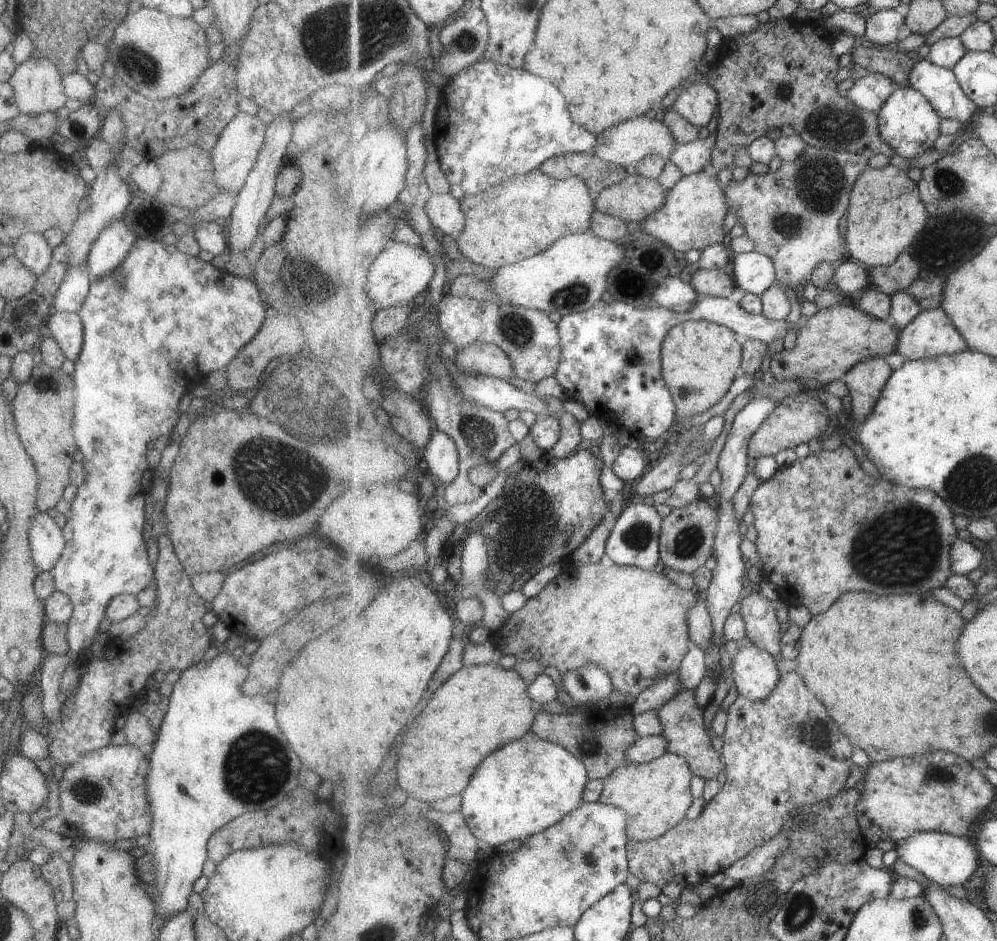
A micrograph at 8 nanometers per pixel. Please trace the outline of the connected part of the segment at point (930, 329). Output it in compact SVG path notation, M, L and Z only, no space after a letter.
M945 308L922 310L900 333L897 353L909 360L969 350L969 344Z

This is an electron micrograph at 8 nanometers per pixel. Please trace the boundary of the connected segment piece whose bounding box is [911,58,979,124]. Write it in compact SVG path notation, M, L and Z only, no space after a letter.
M922 58L913 66L911 87L922 92L925 98L932 102L935 110L939 112L943 119L955 119L965 124L966 122L971 122L977 112L979 112L976 102L969 98L969 95L963 90L954 69L939 66L928 58Z

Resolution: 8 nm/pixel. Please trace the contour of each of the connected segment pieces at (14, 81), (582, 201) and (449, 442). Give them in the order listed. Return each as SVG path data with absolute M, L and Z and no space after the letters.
M30 56L17 65L8 82L19 113L38 116L64 106L68 97L62 88L61 77L55 64L45 56Z
M533 168L521 178L507 180L507 184L497 184L489 191L475 196L464 196L460 205L466 216L466 225L457 239L459 251L467 259L491 271L511 266L513 262L523 262L525 258L543 252L555 240L567 234L590 230L591 218L596 211L596 197L581 176L557 179L545 174L541 168Z
M436 430L433 438L426 444L425 458L429 462L432 482L441 496L445 488L453 484L460 473L460 454L458 444L446 432Z

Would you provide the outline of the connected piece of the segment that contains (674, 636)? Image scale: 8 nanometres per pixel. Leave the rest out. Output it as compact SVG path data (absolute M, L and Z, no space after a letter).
M615 562L610 566L601 563L565 566L565 570L560 572L550 583L547 583L536 596L528 599L527 604L521 610L512 613L509 620L507 620L507 624L499 632L494 633L493 639L504 655L513 654L519 658L519 661L525 659L533 660L535 658L535 660L542 662L545 666L546 664L551 664L551 666L559 668L564 673L569 672L569 670L577 670L579 666L585 666L585 664L598 664L609 671L616 690L627 694L627 696L637 698L644 690L647 690L653 684L657 684L657 679L661 678L661 676L680 672L682 662L685 660L685 656L687 656L692 645L687 612L699 600L701 595L703 594L695 588L687 590L679 588L666 575L654 572L652 569L618 565Z

